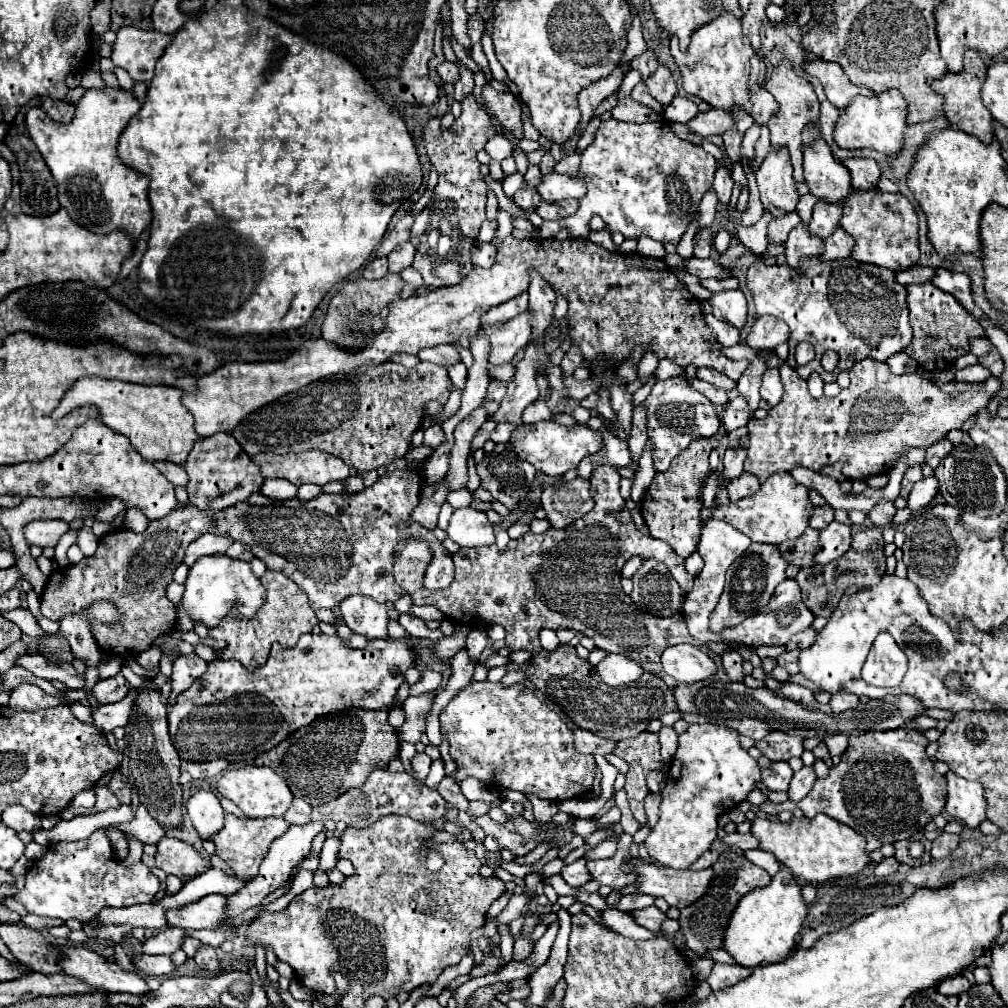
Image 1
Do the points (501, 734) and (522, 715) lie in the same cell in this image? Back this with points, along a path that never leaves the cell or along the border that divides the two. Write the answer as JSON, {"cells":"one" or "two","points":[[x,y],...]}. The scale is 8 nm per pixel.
{"cells":"one","points":[[504,734]]}

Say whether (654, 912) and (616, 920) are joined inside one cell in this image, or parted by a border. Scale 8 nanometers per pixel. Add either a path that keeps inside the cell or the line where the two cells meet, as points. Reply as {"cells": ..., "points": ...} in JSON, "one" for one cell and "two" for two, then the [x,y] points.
{"cells":"two","points":[[630,912],[630,915],[634,917],[638,925],[645,927],[646,929],[648,929],[648,931],[651,931],[655,934],[661,932]]}

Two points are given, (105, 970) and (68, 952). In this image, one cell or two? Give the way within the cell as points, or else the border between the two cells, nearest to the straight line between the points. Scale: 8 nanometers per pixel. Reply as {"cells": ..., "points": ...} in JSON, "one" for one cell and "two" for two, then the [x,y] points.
{"cells":"one","points":[[84,955]]}

